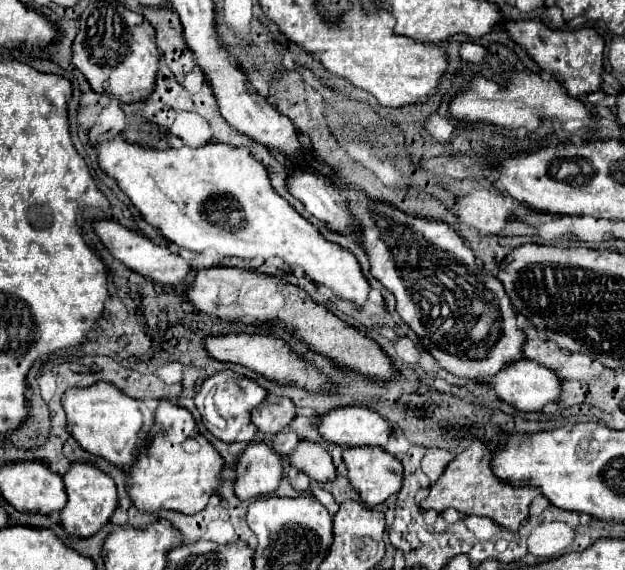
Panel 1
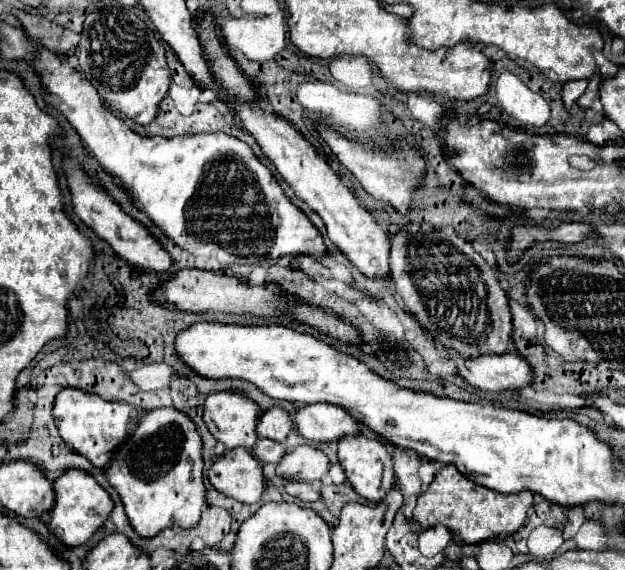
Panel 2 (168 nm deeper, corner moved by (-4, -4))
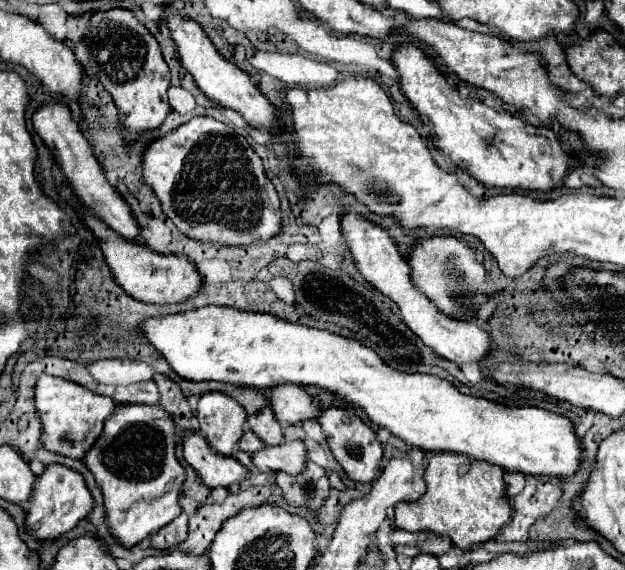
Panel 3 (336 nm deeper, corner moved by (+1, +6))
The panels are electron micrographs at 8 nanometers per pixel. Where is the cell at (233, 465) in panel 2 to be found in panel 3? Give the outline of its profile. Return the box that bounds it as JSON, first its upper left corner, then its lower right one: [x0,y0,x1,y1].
[182,431,246,489]

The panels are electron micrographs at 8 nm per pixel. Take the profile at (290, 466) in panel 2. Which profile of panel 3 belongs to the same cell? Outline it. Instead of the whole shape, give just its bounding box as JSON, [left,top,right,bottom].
[252,441,306,475]

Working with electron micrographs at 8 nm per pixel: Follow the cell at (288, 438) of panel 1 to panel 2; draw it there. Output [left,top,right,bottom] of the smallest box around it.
[253,439,285,463]

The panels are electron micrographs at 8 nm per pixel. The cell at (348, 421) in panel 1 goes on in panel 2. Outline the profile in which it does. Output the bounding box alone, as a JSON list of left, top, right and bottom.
[295,403,361,443]

